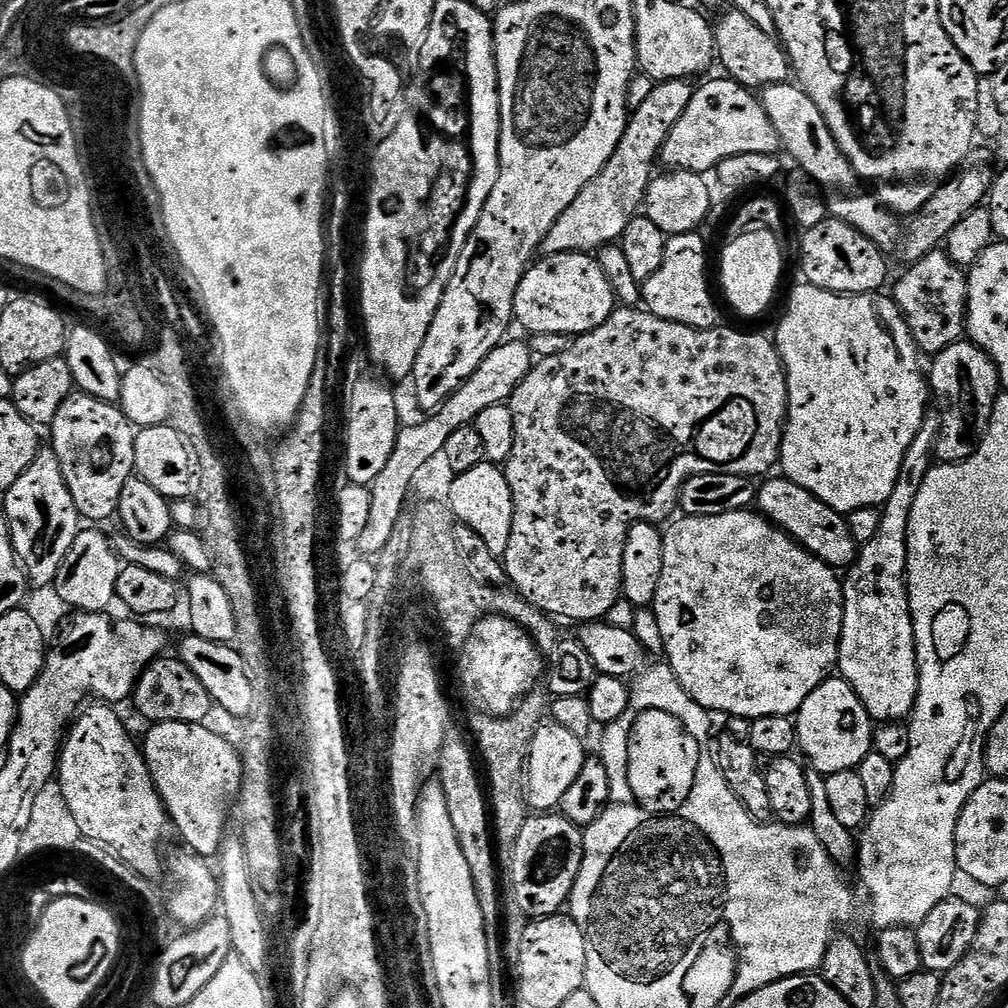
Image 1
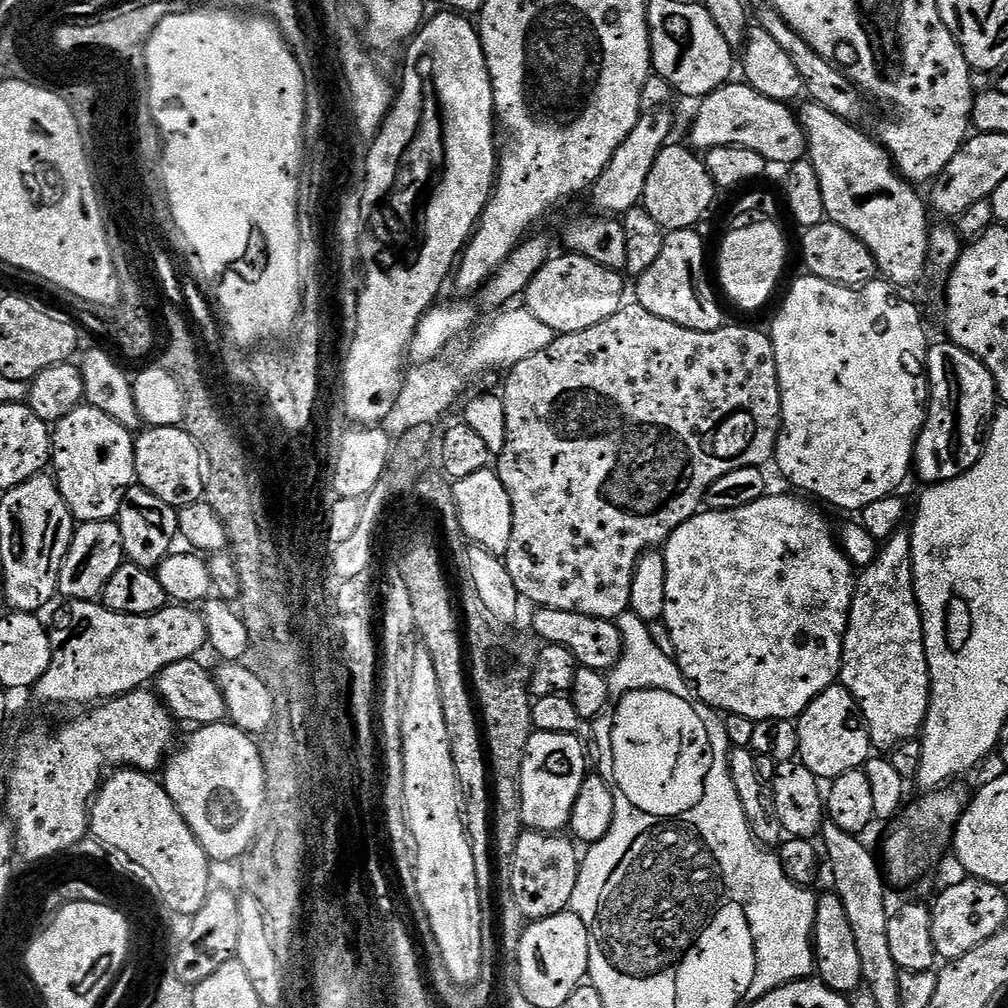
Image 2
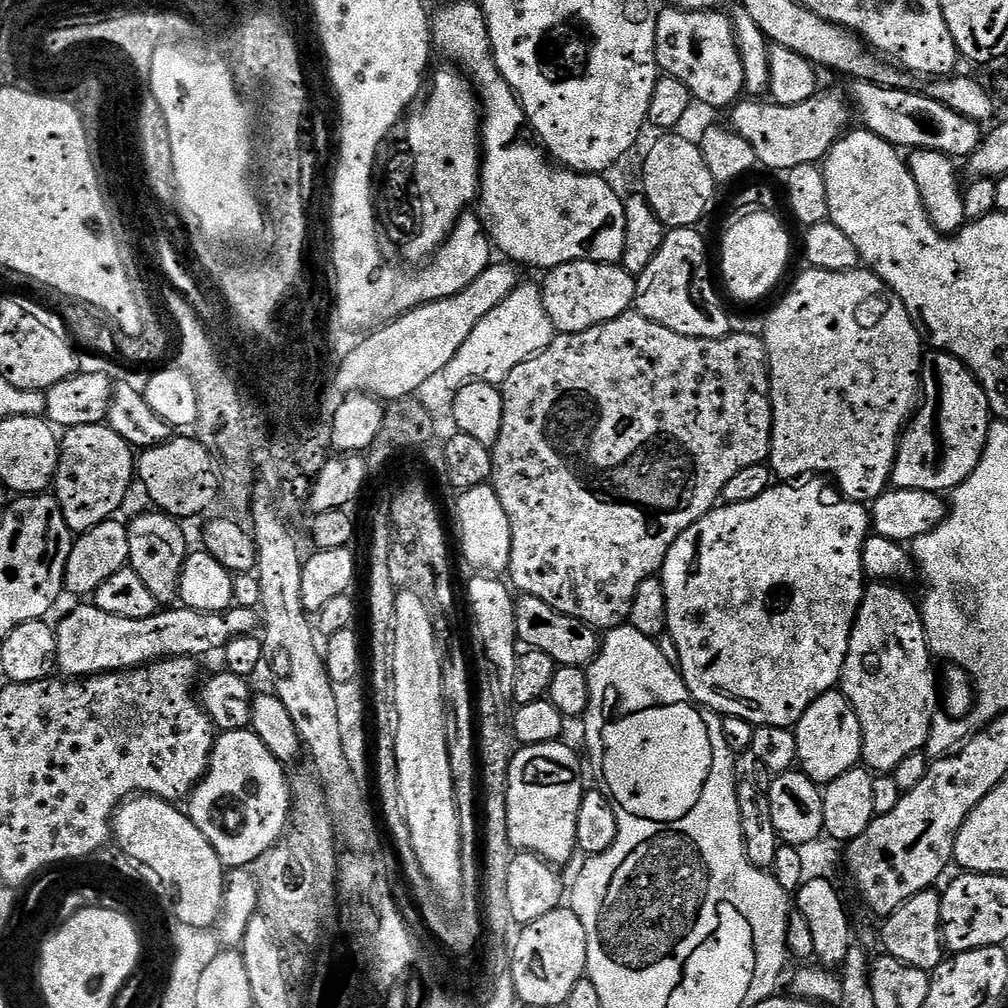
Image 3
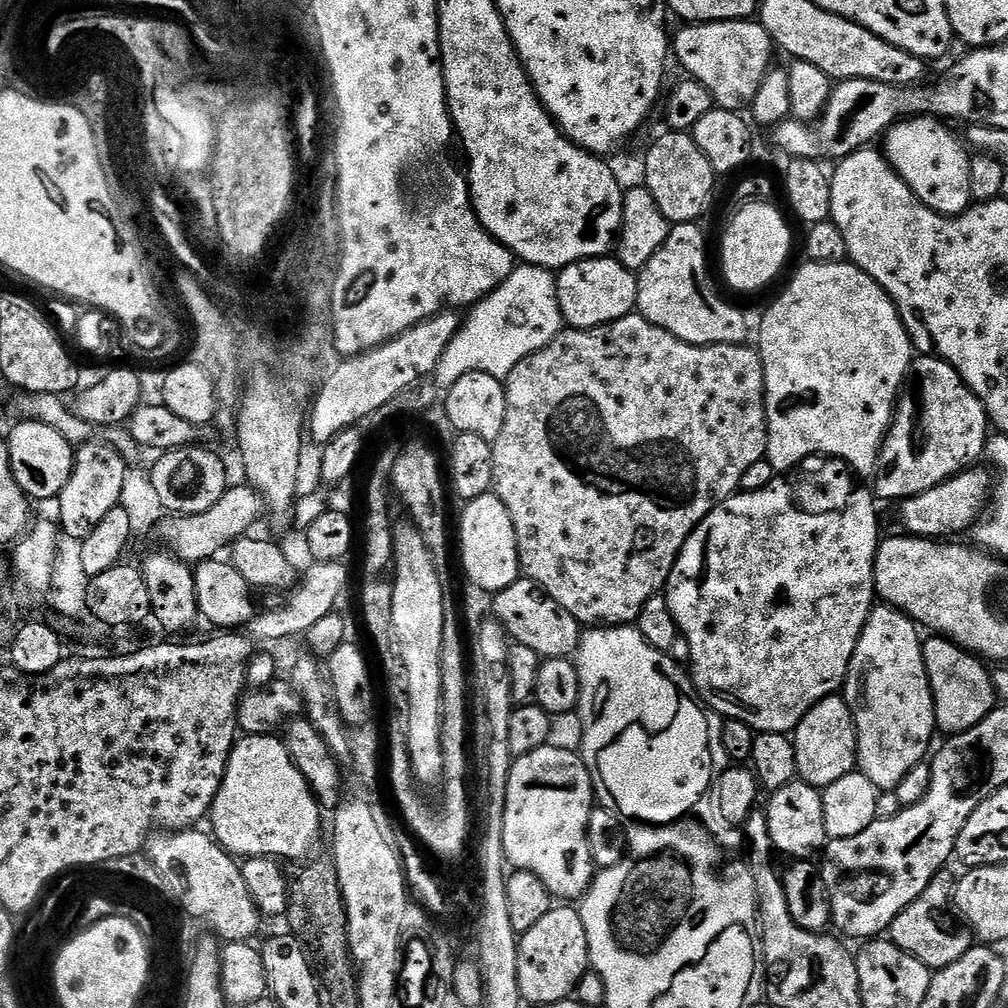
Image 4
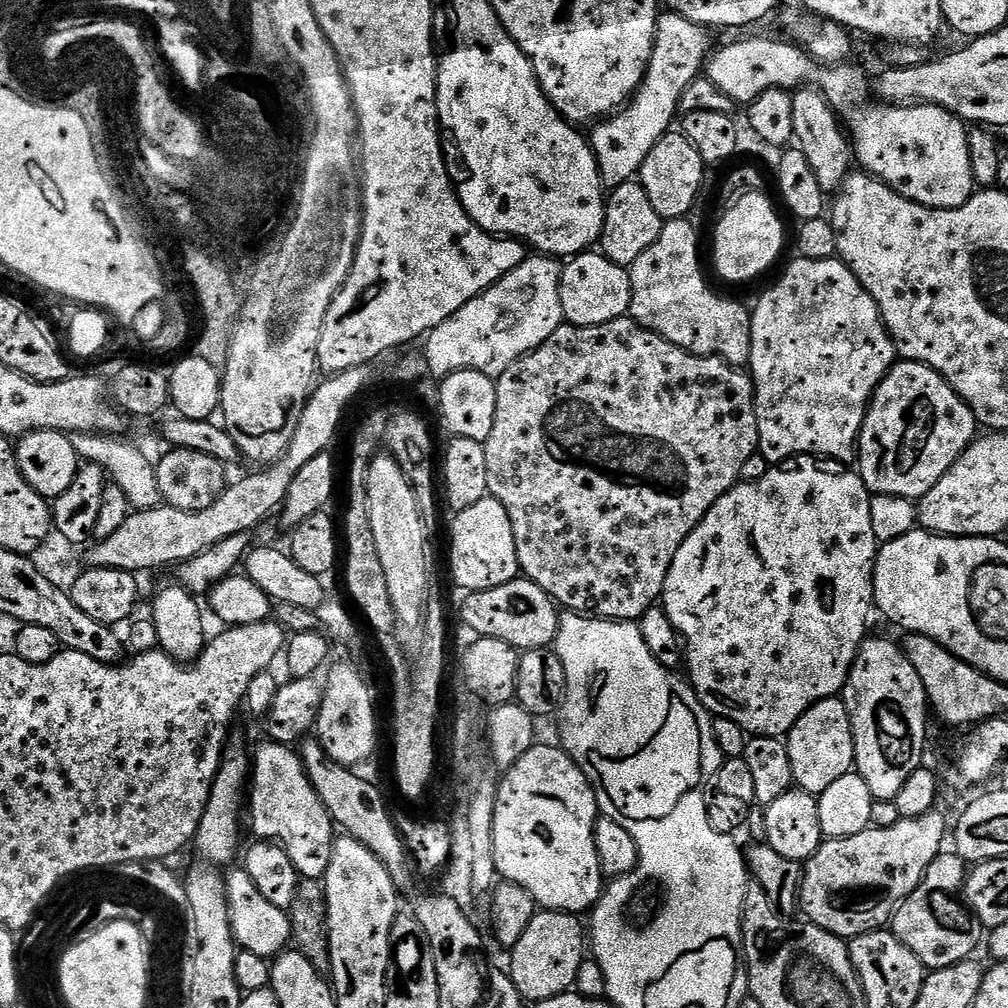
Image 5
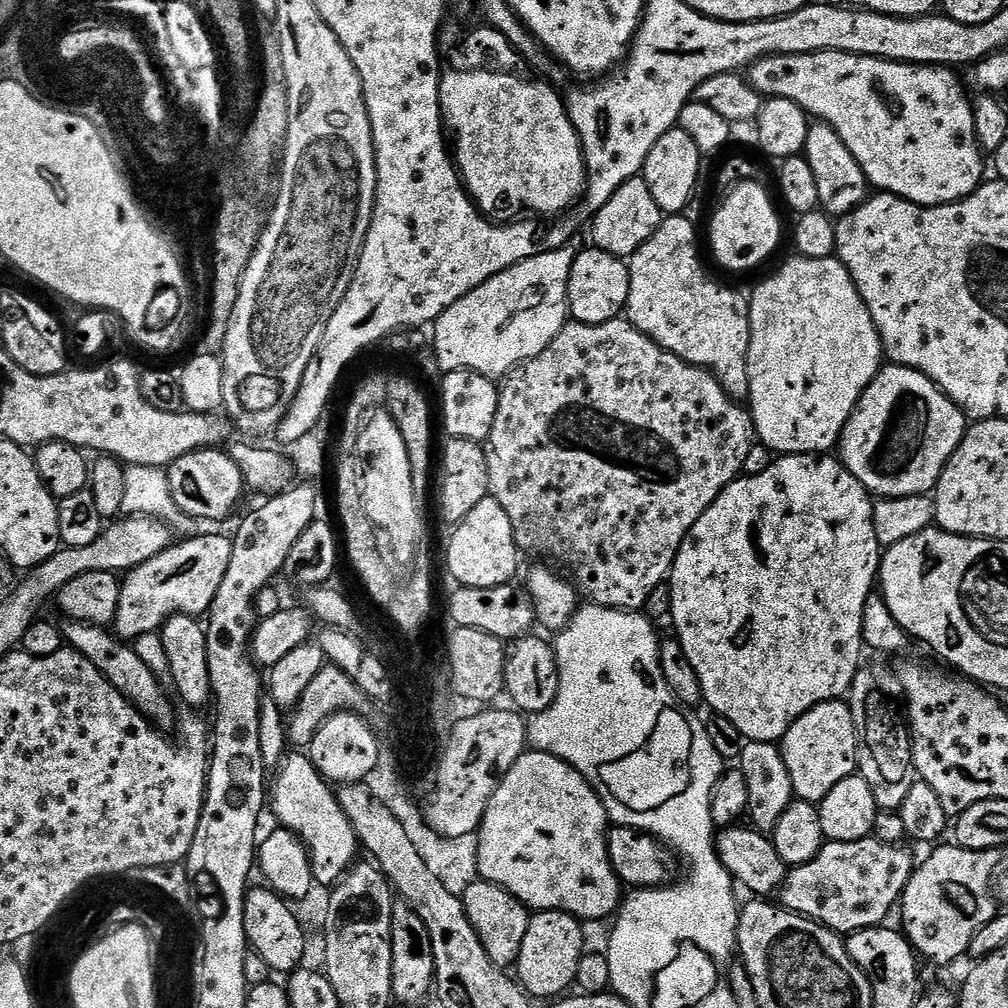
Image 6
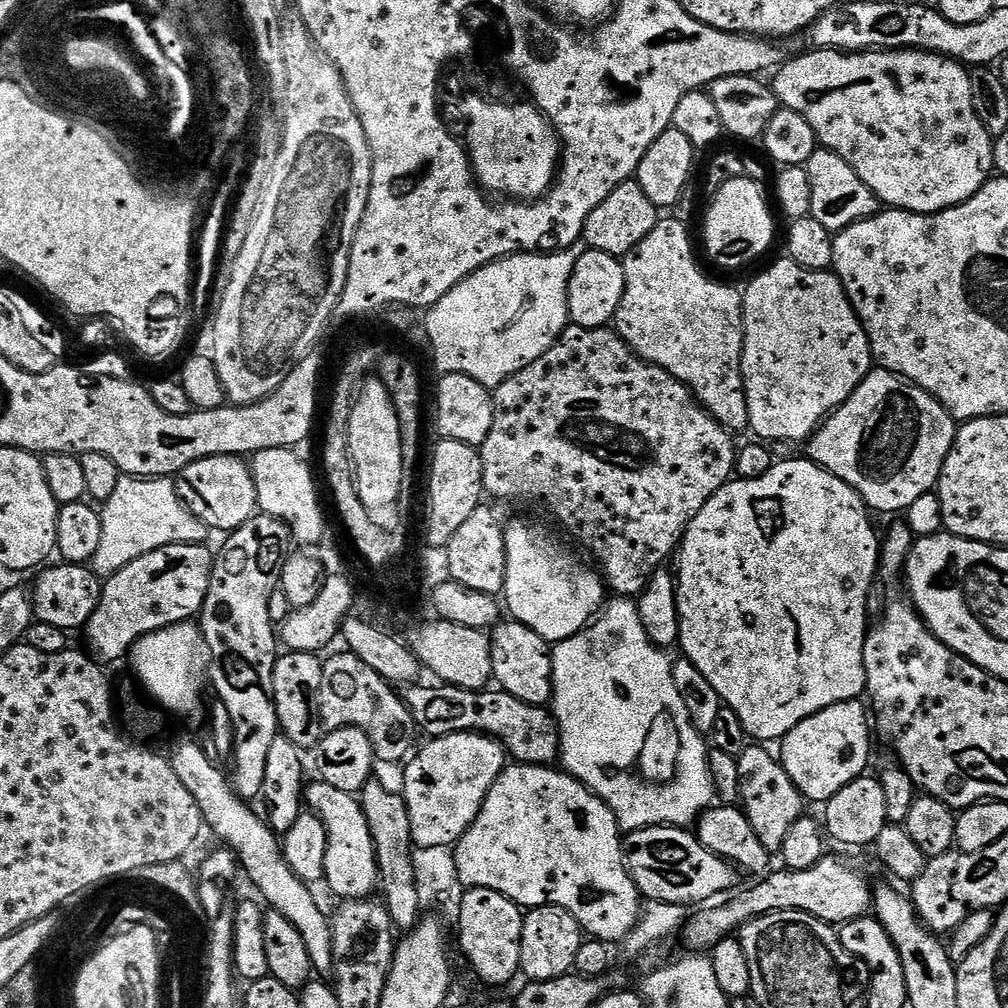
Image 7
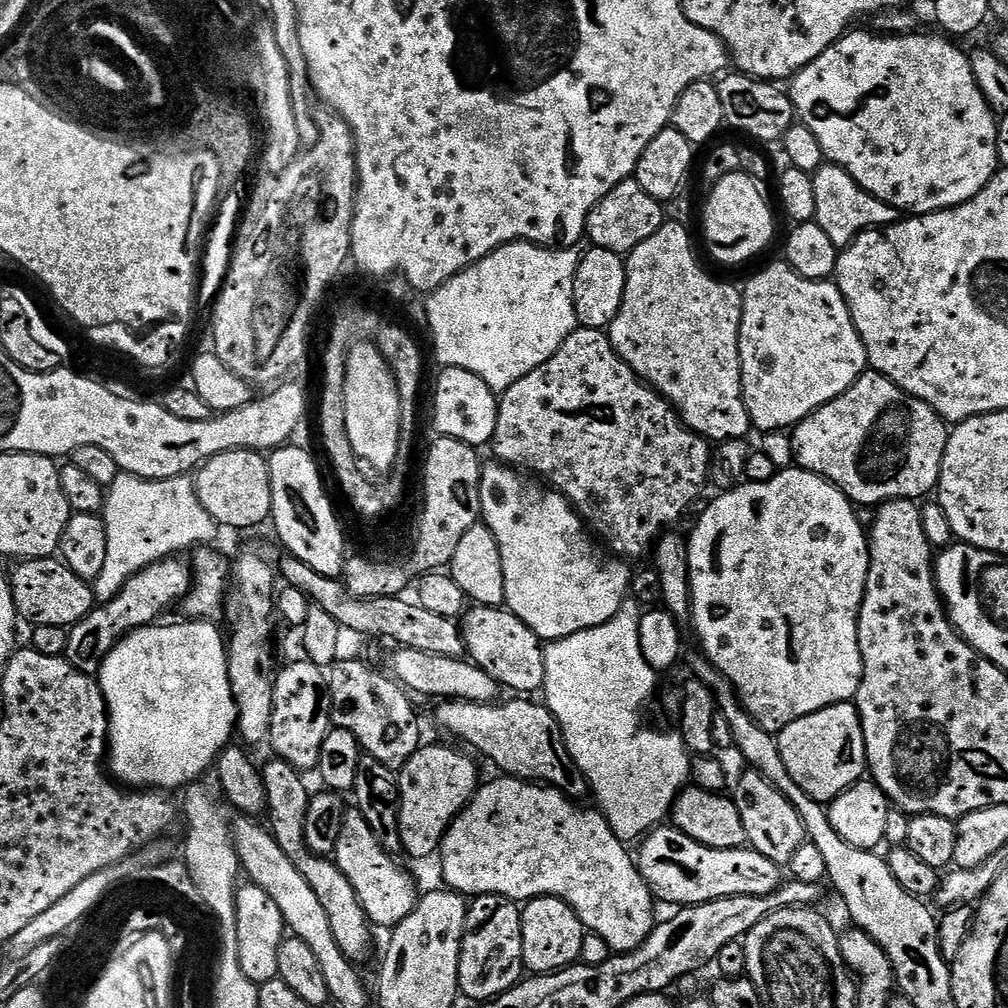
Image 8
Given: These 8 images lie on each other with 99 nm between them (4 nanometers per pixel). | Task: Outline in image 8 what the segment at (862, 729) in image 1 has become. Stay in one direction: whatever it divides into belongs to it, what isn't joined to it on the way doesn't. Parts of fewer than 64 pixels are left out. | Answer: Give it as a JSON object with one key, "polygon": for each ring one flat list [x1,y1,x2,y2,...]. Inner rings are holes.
{"polygon":[[855,703,835,704,790,722,778,733,778,743,790,778,815,800,830,802,865,775,866,742]]}

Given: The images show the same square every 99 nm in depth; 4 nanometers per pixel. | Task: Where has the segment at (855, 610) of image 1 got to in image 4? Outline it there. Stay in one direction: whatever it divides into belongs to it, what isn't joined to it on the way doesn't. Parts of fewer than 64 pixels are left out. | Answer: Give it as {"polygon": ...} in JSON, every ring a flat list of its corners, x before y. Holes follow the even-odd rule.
{"polygon":[[885,603,873,607,848,663,848,676,844,679,842,695,852,712,852,719,856,721,856,768,870,778,876,788,895,790,898,782,902,782,902,778,906,778,914,766,925,763,929,755,928,743,932,735,938,732,934,698,926,662,923,661,922,632,915,620]]}

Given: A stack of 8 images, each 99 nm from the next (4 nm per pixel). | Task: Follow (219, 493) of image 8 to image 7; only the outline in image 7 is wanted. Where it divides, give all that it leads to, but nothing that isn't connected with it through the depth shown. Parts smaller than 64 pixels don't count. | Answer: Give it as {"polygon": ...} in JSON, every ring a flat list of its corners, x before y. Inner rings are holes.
{"polygon":[[215,456,190,462,174,477,178,494,210,530,231,534,257,515,256,487,251,467,239,456]]}

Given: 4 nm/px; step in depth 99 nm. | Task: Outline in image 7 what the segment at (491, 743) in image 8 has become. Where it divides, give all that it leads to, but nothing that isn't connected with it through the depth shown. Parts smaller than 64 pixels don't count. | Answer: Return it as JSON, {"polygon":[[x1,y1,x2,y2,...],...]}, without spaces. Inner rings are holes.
{"polygon":[[441,683,440,688,420,688,421,686,408,686,404,691,408,693,407,703,412,700,412,705,407,707,410,714,416,712,412,719,417,728,424,724,419,730,425,737,435,738,437,736,449,736,455,732,483,732,504,745,504,751,517,764,543,764,552,766,557,763,560,755,560,733,556,727,555,719,547,707,538,704,527,704,518,698,514,698,509,692,503,690,481,690,471,692,465,688,455,688,452,684]]}

